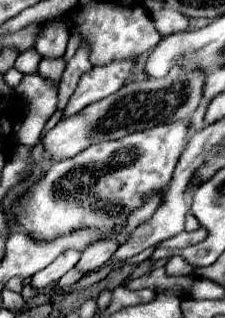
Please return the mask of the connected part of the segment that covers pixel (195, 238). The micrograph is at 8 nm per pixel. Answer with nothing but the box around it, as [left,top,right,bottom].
[157,227,207,247]

